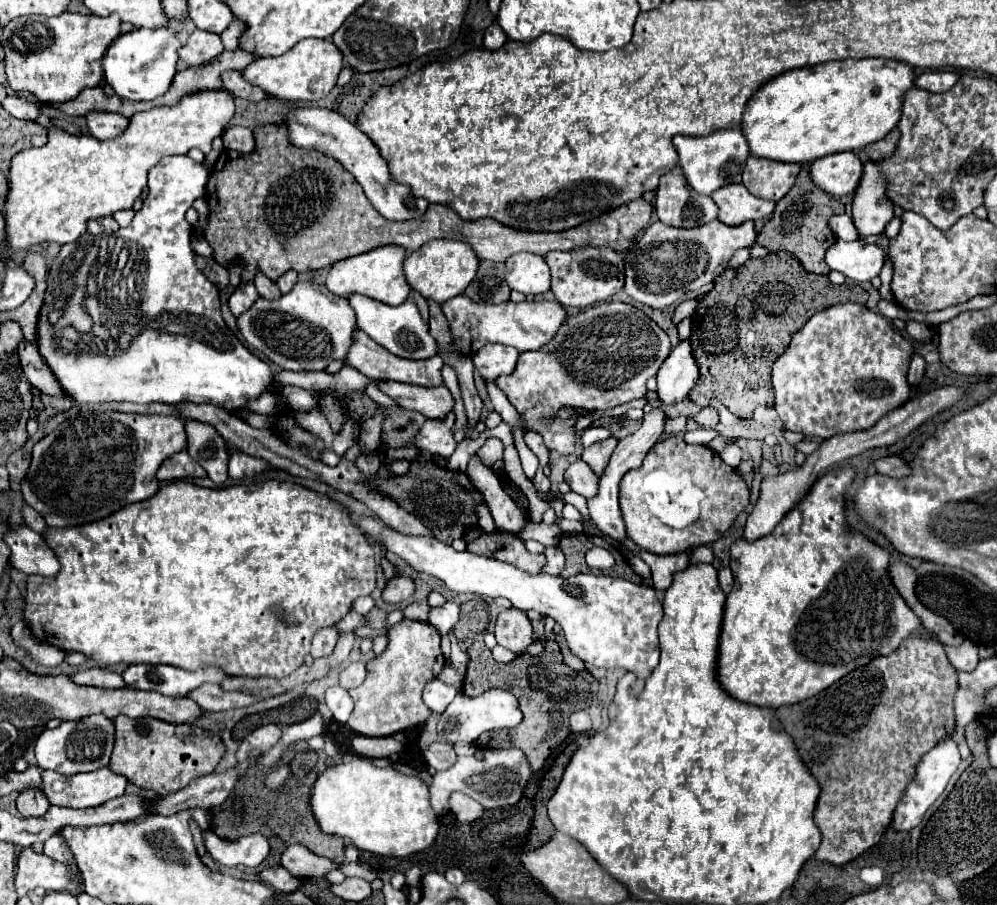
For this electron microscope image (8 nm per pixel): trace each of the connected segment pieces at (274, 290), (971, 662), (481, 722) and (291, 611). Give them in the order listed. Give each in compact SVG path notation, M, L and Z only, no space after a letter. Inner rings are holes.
M256 273L254 285L256 285L256 289L258 289L258 293L260 293L262 299L278 299L282 295L280 289L276 287L276 283L274 281L268 281L262 273Z
M964 639L958 647L944 645L944 651L956 671L972 671L978 665L978 647L968 639Z
M488 689L478 697L466 697L464 693L458 693L456 699L448 705L448 709L440 715L438 735L450 743L456 743L456 741L474 743L484 731L504 729L504 727L510 729L520 725L520 721L522 721L522 711L518 707L518 701L512 693L504 689Z
M174 481L162 485L158 493L146 501L138 501L122 507L120 511L104 517L100 521L74 525L74 527L46 527L44 541L56 553L60 561L60 571L54 577L30 575L26 581L28 599L24 605L24 621L30 633L40 641L62 651L80 651L86 657L102 665L116 663L152 663L152 665L174 665L180 669L198 669L202 659L214 659L232 677L286 677L300 665L304 665L304 655L310 651L312 633L318 627L336 625L352 607L354 599L360 595L370 595L376 587L376 563L374 551L366 537L350 523L348 511L328 497L320 497L292 481L260 481L250 485L232 485L224 489L206 489L192 485L188 481Z

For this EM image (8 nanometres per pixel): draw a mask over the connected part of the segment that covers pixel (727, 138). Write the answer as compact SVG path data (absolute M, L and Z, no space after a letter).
M720 129L706 137L690 137L690 135L674 135L672 145L678 153L678 167L682 169L688 185L702 195L710 195L712 191L728 185L742 183L744 161L748 159L748 143L740 129Z

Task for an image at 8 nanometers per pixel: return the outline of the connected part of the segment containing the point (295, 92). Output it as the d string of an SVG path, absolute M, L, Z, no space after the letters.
M304 39L300 41L300 45L294 45L294 49L280 57L256 59L242 73L246 81L262 87L272 97L292 101L318 101L334 89L342 67L342 51L332 43L332 39Z

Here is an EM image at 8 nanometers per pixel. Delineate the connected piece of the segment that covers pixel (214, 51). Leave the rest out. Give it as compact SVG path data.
M196 29L188 37L188 43L178 51L178 55L188 65L202 65L202 63L214 59L216 55L220 55L222 51L224 51L224 45L222 45L220 35Z

